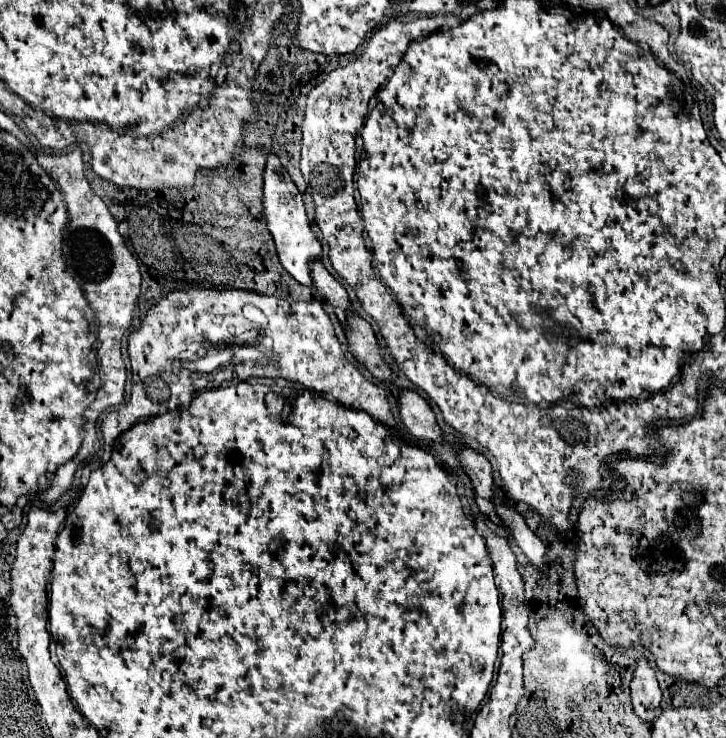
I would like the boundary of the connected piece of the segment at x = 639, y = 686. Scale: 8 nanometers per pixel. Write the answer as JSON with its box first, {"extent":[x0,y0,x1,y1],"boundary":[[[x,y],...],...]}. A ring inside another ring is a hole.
{"extent":[631,658,661,722],"boundary":[[[647,658],[637,660],[631,680],[631,702],[635,712],[647,722],[651,722],[659,710],[661,688],[655,678],[655,670],[651,668]]]}

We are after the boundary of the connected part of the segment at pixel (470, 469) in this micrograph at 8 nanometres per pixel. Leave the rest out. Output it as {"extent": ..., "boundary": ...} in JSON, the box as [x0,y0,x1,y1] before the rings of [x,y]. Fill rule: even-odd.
{"extent":[459,448,505,526],"boundary":[[[459,448],[459,460],[463,470],[471,476],[471,484],[475,490],[475,500],[477,506],[483,514],[489,516],[489,520],[497,526],[505,526],[503,520],[497,516],[497,506],[493,502],[495,496],[495,482],[493,482],[493,472],[491,472],[491,464],[485,456],[481,456],[477,450],[473,448]]]}

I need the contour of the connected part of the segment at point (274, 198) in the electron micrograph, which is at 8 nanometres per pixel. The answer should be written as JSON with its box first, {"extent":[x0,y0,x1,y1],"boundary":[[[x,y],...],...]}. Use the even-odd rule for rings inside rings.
{"extent":[263,154,323,286],"boundary":[[[275,154],[269,156],[267,166],[265,166],[265,196],[263,196],[263,214],[267,220],[267,228],[275,240],[277,246],[277,254],[279,260],[283,264],[283,268],[303,286],[313,286],[313,278],[311,278],[311,264],[315,260],[321,258],[323,246],[321,242],[315,238],[309,220],[305,216],[305,206],[303,206],[303,198],[301,192],[297,190],[297,186],[293,184],[291,176],[287,174],[287,170],[281,166],[279,158]]]}

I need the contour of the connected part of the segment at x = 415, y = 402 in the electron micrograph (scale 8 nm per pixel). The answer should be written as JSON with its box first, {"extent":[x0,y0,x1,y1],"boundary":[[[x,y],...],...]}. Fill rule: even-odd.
{"extent":[399,390,443,442],"boundary":[[[411,390],[401,392],[399,404],[401,404],[401,420],[415,438],[443,442],[441,428],[435,422],[433,410],[417,392],[411,392]]]}

